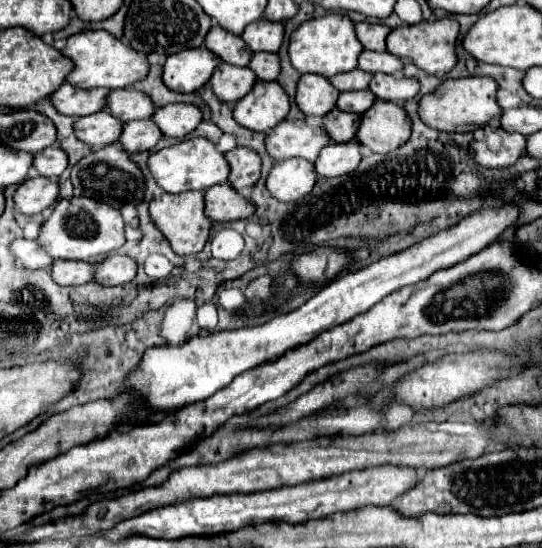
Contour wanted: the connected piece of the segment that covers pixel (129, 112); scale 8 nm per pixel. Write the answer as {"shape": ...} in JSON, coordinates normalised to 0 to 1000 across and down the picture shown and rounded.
{"shape":[[[223,161],[201,172],[197,201],[212,215],[238,223],[238,219],[279,215],[286,204],[286,190],[268,168],[256,168],[249,161]]]}

